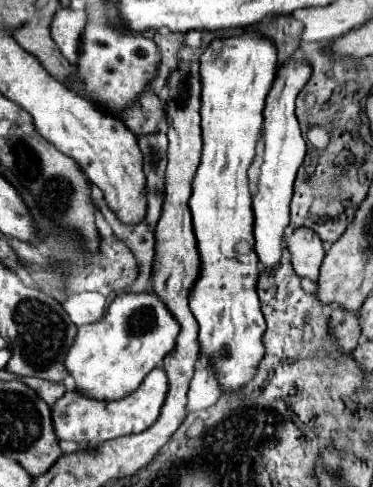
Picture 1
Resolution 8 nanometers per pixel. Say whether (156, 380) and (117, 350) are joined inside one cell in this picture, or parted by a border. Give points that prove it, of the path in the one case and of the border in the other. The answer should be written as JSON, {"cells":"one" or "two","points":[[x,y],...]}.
{"cells":"two","points":[[76,389],[90,398],[107,401],[119,400],[137,390],[138,386],[144,381],[144,378],[154,368],[161,365]]}

